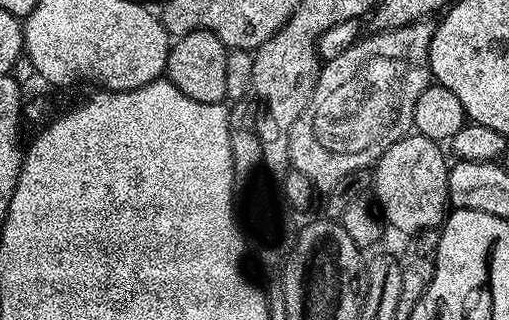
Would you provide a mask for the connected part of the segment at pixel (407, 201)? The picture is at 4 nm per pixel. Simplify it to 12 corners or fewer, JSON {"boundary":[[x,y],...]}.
{"boundary":[[410,133],[371,168],[376,206],[405,237],[450,210],[442,144]]}

